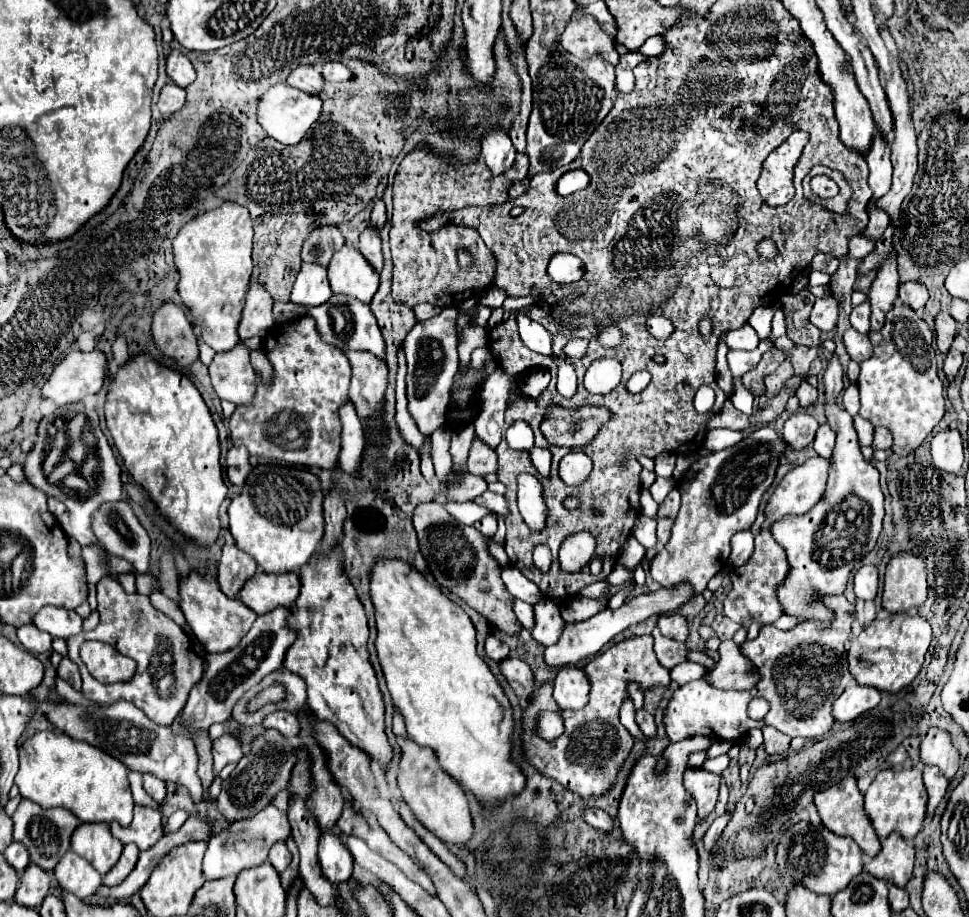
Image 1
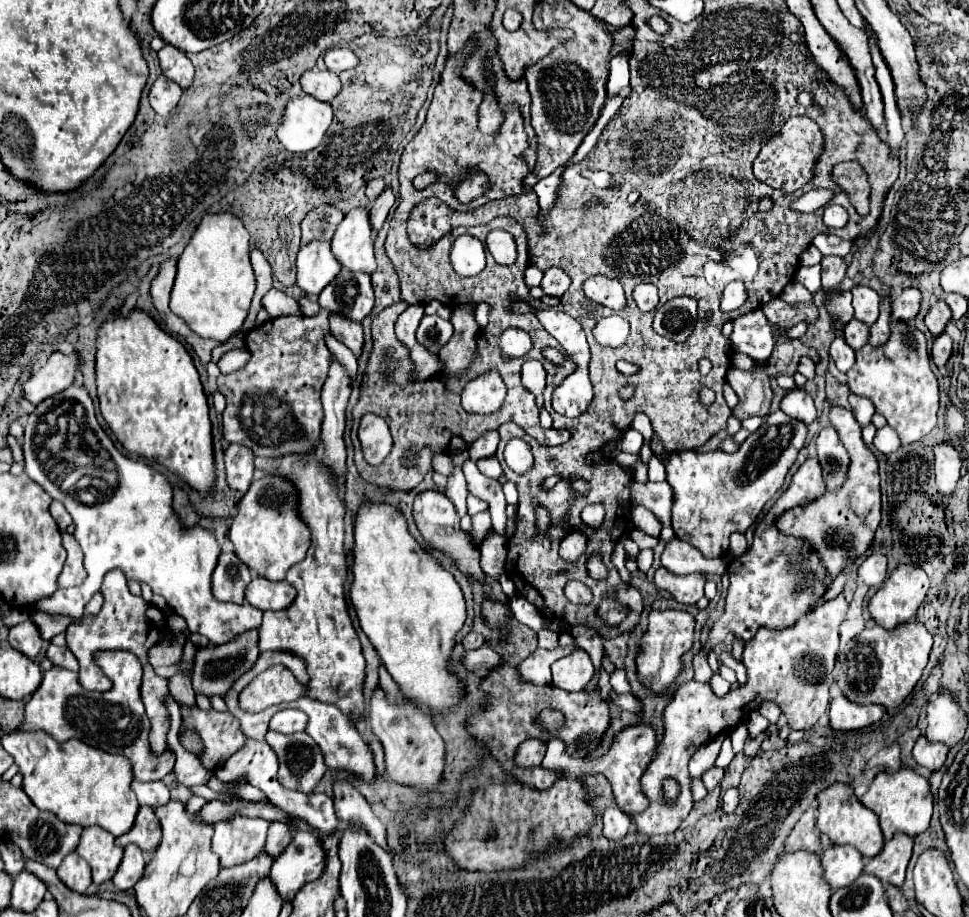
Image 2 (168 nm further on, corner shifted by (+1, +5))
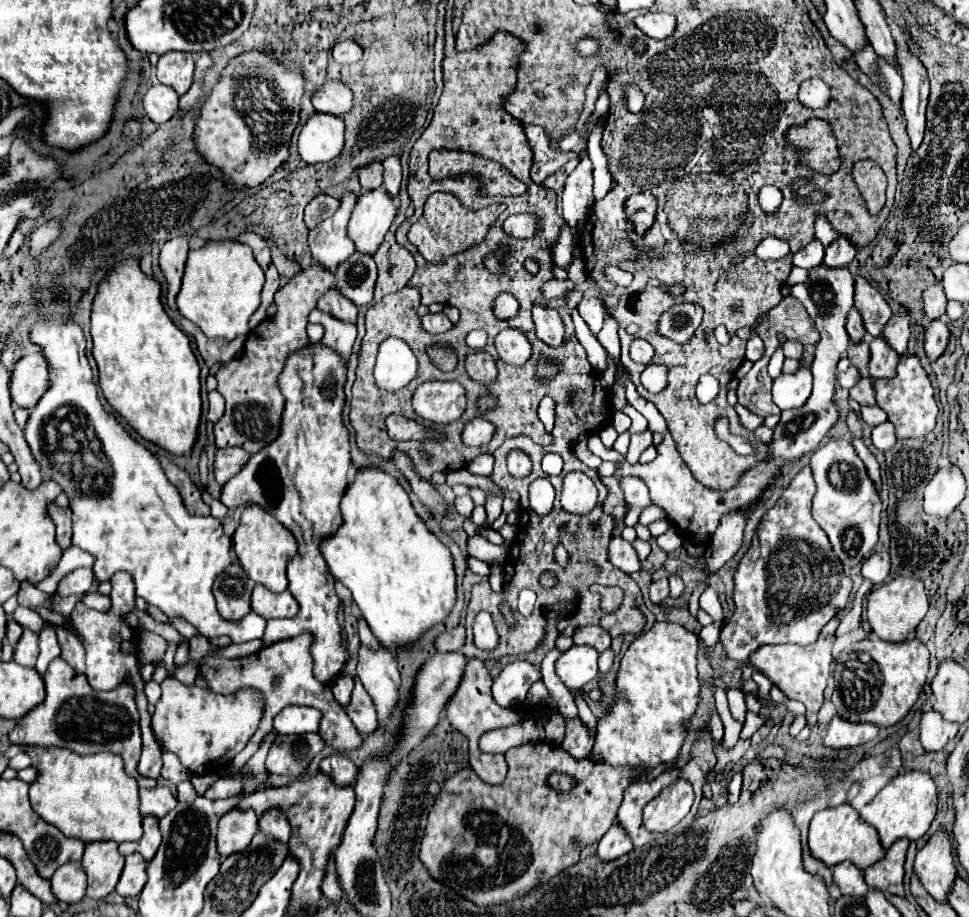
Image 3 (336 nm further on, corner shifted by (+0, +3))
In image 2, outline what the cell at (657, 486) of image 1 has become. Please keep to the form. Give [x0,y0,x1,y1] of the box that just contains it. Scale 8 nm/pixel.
[648,457,666,481]

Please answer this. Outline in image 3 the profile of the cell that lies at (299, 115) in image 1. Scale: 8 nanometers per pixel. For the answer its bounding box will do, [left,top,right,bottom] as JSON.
[299,113,345,163]

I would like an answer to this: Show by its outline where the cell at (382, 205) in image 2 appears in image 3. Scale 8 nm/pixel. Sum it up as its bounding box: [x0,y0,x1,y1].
[383,155,403,197]

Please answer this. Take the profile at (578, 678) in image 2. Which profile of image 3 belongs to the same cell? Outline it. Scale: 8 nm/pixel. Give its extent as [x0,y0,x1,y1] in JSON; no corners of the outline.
[557,645,599,689]

